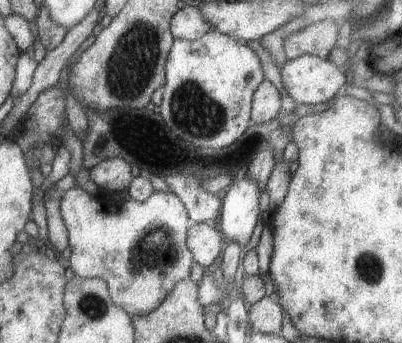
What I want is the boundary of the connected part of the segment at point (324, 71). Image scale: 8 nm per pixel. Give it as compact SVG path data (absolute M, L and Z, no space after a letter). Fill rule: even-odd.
M304 54L280 67L284 90L297 104L323 104L342 90L347 76L328 59Z

